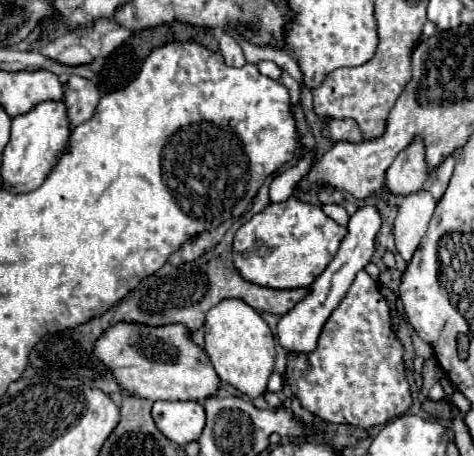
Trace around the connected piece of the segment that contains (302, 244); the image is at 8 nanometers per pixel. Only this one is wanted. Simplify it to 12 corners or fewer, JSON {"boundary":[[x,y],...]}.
{"boundary":[[297,197],[233,241],[243,279],[307,289],[347,229]]}

